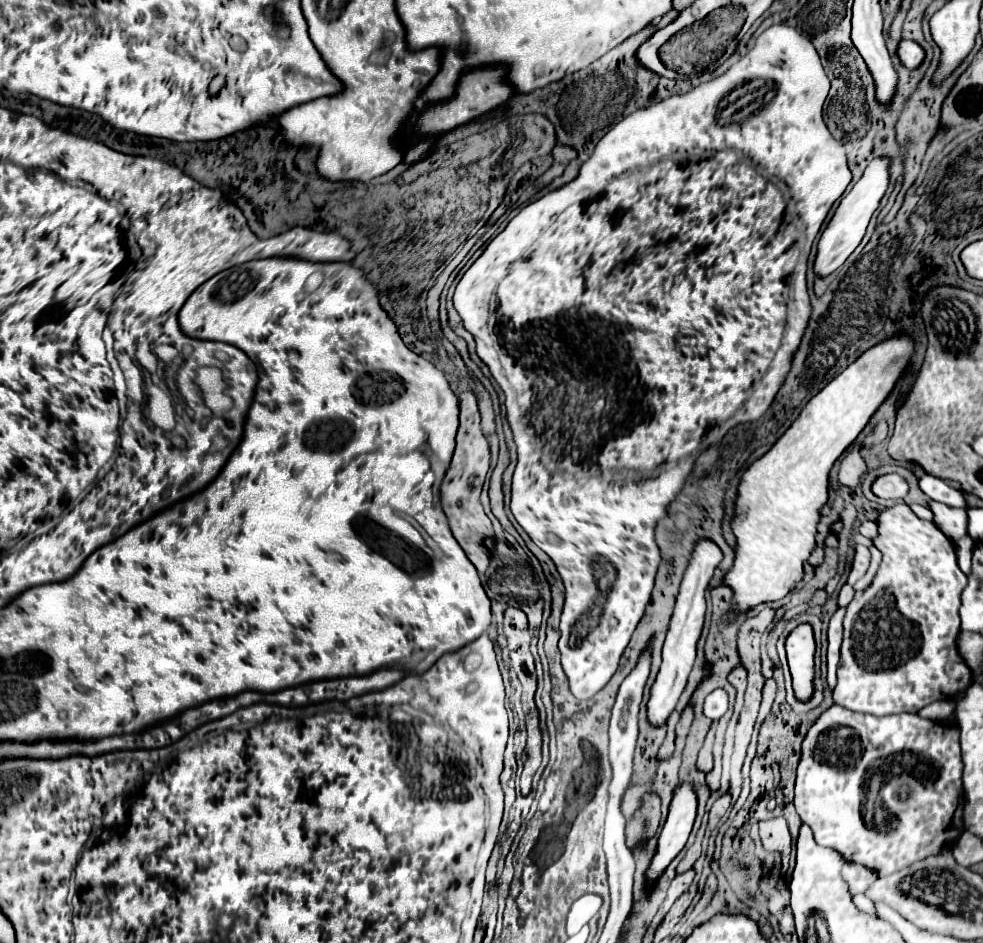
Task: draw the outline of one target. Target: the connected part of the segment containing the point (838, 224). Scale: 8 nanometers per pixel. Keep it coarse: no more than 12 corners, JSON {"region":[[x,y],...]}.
{"region":[[876,158],[820,236],[814,274],[826,278],[856,250],[888,188]]}

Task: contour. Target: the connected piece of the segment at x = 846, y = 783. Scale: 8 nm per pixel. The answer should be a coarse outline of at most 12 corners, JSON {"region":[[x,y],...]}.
{"region":[[834,704],[794,804],[888,876],[964,832],[958,728]]}

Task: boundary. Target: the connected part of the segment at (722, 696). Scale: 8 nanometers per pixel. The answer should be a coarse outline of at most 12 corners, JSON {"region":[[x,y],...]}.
{"region":[[714,690],[706,696],[704,714],[718,720],[728,710],[728,694]]}

